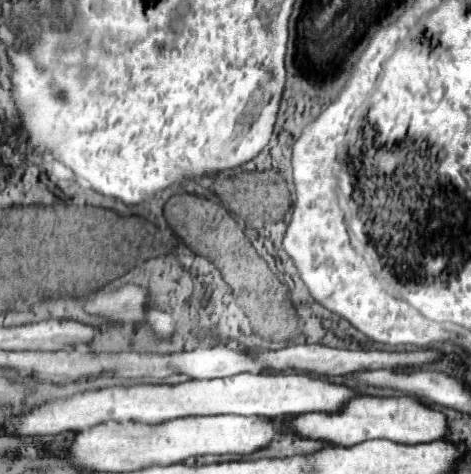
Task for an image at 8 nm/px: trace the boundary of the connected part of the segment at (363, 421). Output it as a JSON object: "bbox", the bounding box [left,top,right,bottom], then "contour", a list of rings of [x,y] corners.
{"bbox":[293,396,449,446],"contour":[[[359,396],[351,400],[343,410],[333,414],[327,412],[299,414],[293,420],[293,428],[305,438],[327,440],[327,442],[335,442],[337,446],[355,446],[359,442],[375,440],[375,438],[401,442],[401,444],[417,444],[417,442],[443,440],[449,434],[447,416],[411,396],[399,396],[399,398]]]}

